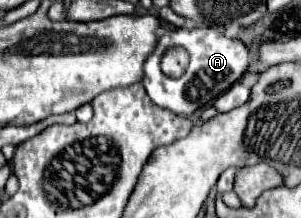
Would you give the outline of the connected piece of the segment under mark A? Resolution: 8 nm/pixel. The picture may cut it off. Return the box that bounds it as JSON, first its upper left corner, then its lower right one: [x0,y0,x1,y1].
[142,28,250,118]

